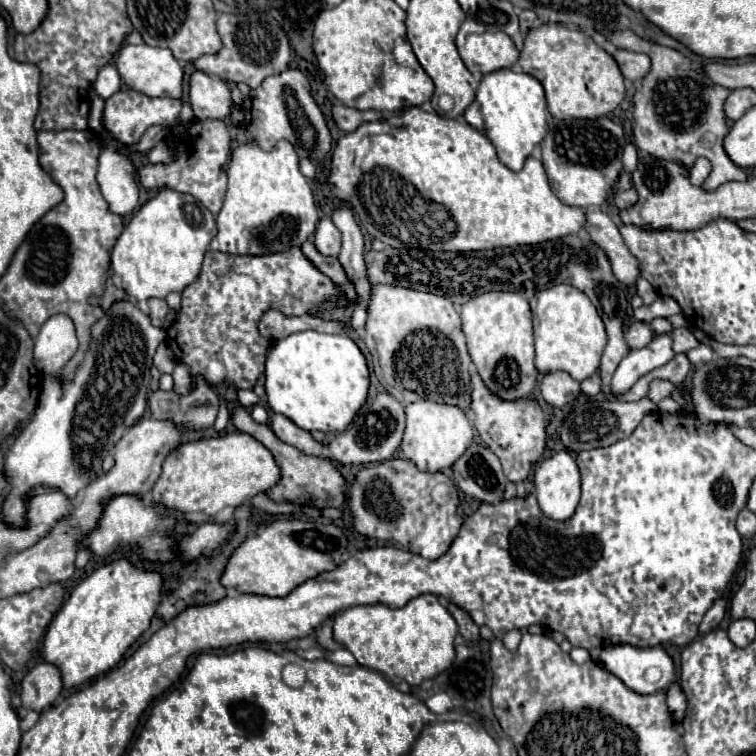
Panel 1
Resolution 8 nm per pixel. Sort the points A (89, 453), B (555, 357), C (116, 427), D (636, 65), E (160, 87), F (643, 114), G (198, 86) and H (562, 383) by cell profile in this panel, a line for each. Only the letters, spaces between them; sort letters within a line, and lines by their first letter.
A C
B
D
E
F
G
H

